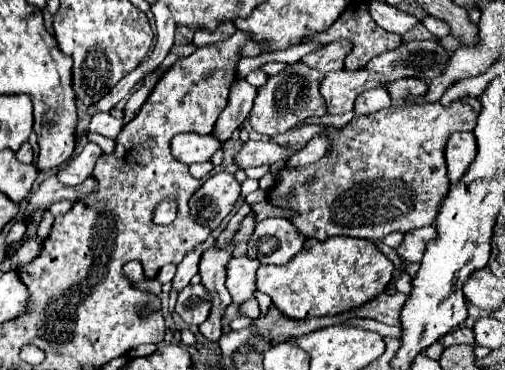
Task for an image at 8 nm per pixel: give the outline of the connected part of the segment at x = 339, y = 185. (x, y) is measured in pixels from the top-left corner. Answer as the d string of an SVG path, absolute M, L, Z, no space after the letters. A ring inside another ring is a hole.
M454 100L450 106L440 102L424 106L394 104L372 116L352 118L344 128L328 130L334 148L326 158L306 168L282 170L268 196L296 188L292 204L276 206L296 210L298 216L292 222L298 232L316 240L330 236L380 240L390 232L430 226L450 190L444 156L448 136L458 130L472 130L476 122L478 112L462 100ZM308 176L316 176L316 180L308 184Z

